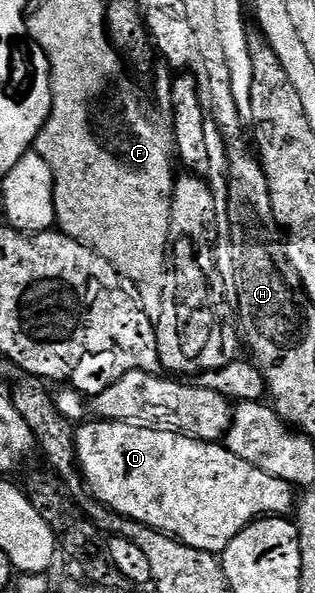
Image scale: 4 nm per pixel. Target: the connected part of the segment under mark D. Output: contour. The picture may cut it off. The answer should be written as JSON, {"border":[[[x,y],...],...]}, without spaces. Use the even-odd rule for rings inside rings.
{"border":[[[93,421],[79,425],[74,432],[78,469],[82,471],[87,491],[109,510],[151,526],[161,534],[170,534],[192,548],[221,555],[244,528],[259,518],[286,516],[295,509],[295,487],[276,476],[268,476],[268,472],[260,472],[248,460],[240,460],[224,444],[192,440],[132,422]]]}

